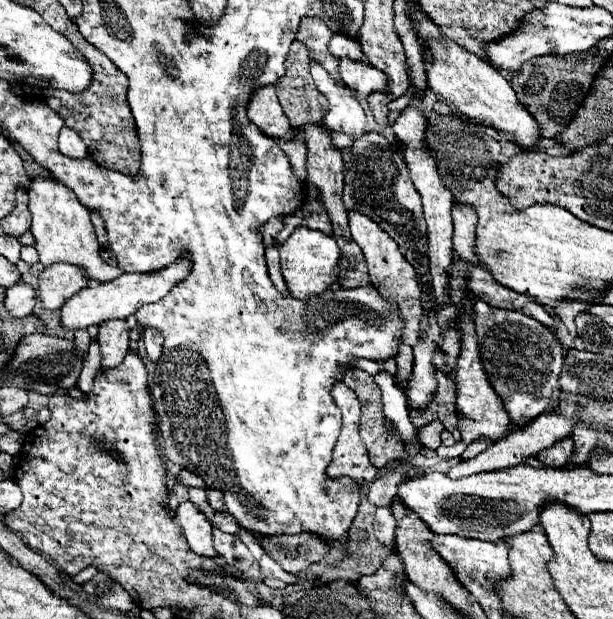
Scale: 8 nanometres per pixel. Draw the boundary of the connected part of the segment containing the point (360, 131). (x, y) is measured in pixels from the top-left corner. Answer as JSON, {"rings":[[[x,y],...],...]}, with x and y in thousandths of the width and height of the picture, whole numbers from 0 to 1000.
{"rings":[[[507,100],[504,107],[517,142],[537,162],[537,181],[530,184],[527,200],[540,213],[569,216],[576,229],[586,226],[595,216],[595,204],[599,204],[599,187],[589,168],[579,162],[579,155],[569,145],[560,145],[550,139],[527,107],[520,107],[517,100]]]}

